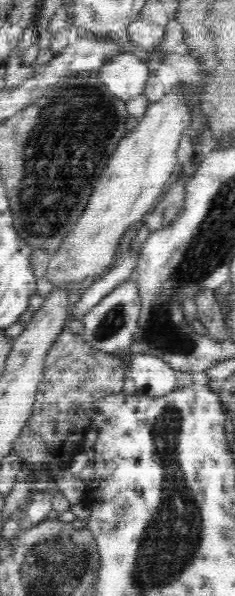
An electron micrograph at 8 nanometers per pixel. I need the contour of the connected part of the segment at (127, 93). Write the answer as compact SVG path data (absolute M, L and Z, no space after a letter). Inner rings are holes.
M124 51L106 59L98 74L117 101L126 102L142 95L148 81L149 67L142 58Z

